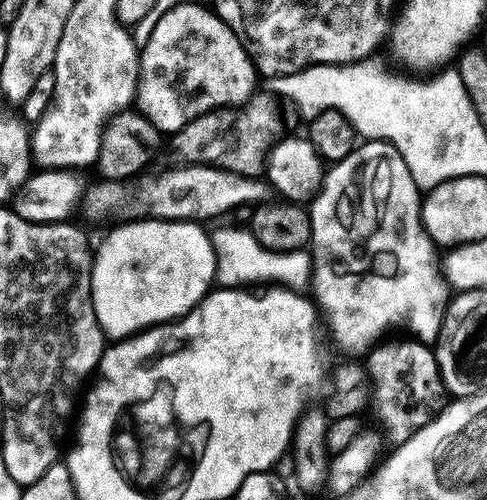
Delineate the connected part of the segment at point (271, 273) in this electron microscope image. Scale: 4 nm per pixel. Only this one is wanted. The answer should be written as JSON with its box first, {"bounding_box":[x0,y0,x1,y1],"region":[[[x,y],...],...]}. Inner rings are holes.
{"bounding_box":[212,227,312,290],"region":[[[247,227],[226,229],[224,240],[213,239],[212,249],[216,251],[214,280],[221,288],[283,286],[293,290],[304,290],[311,285],[312,257],[304,248],[295,248],[292,252],[275,252],[259,244]]]}

